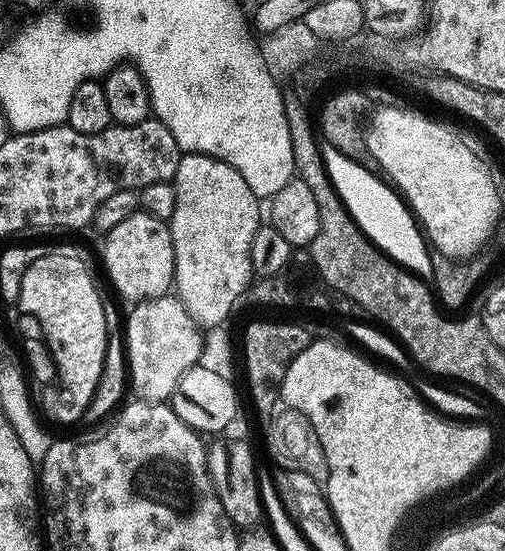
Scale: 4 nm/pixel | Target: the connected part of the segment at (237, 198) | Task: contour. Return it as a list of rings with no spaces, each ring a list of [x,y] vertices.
[[[184,153],[178,163],[174,184],[176,203],[170,228],[176,256],[175,292],[197,325],[223,325],[229,320],[227,317],[231,315],[236,300],[247,294],[254,281],[250,263],[250,243],[254,243],[254,235],[262,224],[261,202],[254,195],[254,191],[246,187],[246,179],[242,179],[239,171],[216,157],[208,157],[205,153]]]

